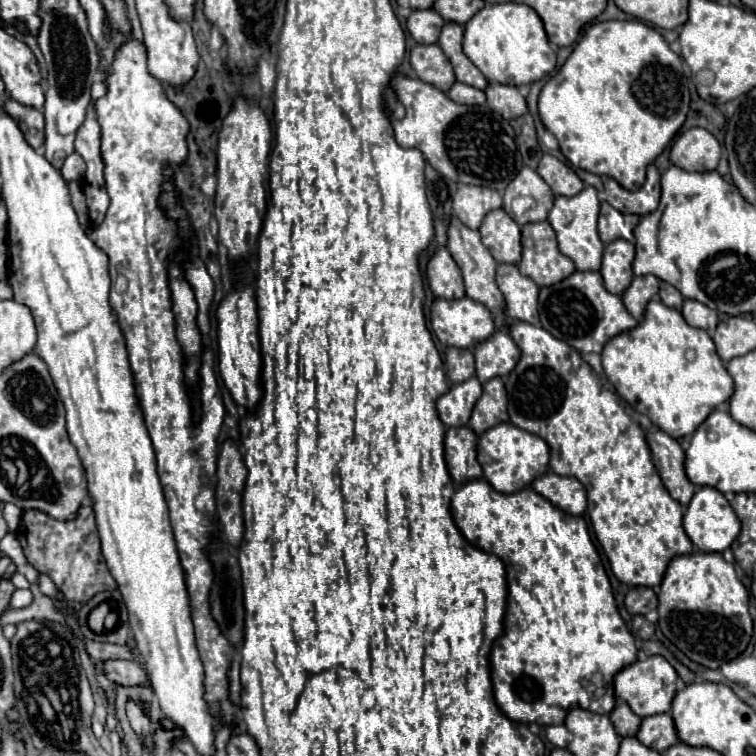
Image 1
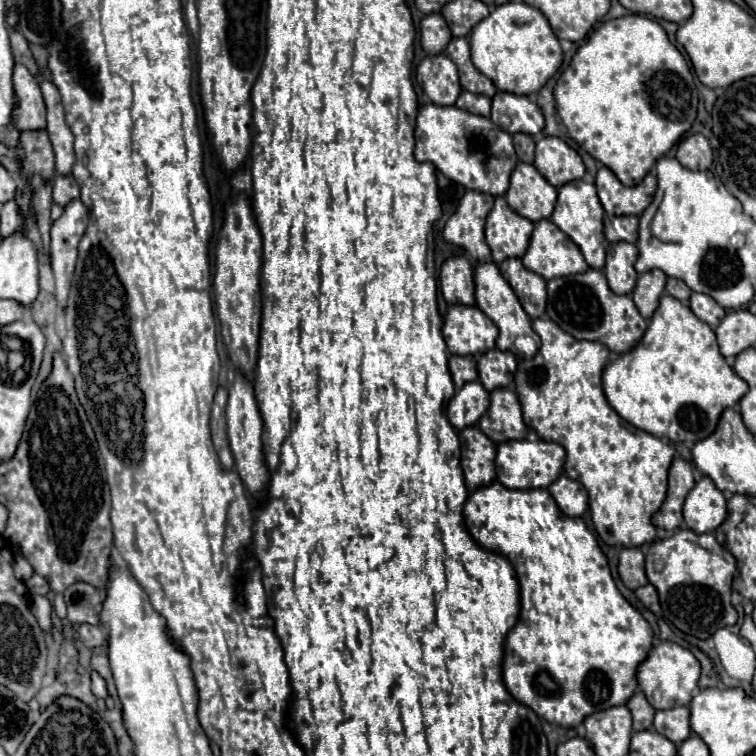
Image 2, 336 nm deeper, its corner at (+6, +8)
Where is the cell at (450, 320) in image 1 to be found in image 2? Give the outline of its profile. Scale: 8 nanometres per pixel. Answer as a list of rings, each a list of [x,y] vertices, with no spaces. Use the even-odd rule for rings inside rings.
[[[452,305],[442,327],[448,351],[454,355],[480,355],[494,347],[498,327],[478,307]]]

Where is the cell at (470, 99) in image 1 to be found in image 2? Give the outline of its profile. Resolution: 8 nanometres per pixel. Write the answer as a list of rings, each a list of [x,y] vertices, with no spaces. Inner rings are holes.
[[[462,91],[458,101],[456,101],[456,107],[466,109],[466,111],[476,113],[476,115],[490,117],[490,97],[486,97],[486,95],[476,95],[476,93],[470,93],[470,91]]]

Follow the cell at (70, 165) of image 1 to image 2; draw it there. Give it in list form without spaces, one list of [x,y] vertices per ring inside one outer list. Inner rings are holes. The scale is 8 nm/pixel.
[[[54,175],[54,203],[58,205],[66,205],[68,201],[76,199],[80,195],[80,185],[76,183],[76,179],[72,175]]]

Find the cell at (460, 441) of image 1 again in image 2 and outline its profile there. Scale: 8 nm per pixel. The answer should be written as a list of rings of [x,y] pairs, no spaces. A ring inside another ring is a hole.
[[[466,427],[460,435],[462,445],[462,457],[460,465],[464,471],[466,487],[468,491],[474,491],[478,487],[484,487],[494,481],[494,457],[496,457],[496,445],[476,427]]]

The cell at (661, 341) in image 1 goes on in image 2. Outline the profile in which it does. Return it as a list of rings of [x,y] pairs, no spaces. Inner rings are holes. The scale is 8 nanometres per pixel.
[[[664,293],[660,305],[654,311],[644,337],[616,361],[610,361],[602,373],[604,395],[616,413],[632,423],[634,427],[648,431],[656,437],[668,437],[670,441],[700,441],[708,437],[726,407],[732,407],[748,391],[744,379],[740,379],[734,369],[724,361],[714,331],[700,321],[688,305],[680,303],[672,295]]]

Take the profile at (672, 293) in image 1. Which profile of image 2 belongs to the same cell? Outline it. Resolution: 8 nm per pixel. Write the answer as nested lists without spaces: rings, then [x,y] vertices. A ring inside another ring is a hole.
[[[668,277],[668,281],[666,281],[666,293],[670,293],[672,297],[676,297],[678,301],[682,301],[682,303],[686,305],[688,299],[690,299],[690,293],[692,293],[692,291],[688,289],[688,285],[686,285],[684,281]]]

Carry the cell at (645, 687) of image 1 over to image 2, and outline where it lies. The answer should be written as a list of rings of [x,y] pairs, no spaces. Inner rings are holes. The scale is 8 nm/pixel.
[[[662,641],[652,647],[648,657],[638,665],[636,669],[636,681],[638,689],[644,691],[648,703],[652,703],[654,709],[668,709],[668,707],[678,707],[678,705],[688,705],[692,699],[692,693],[698,687],[698,677],[700,677],[700,663],[698,659],[684,647]]]

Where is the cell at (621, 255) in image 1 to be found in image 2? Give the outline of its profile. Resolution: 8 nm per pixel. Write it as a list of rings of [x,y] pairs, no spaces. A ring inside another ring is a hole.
[[[618,241],[612,243],[606,249],[606,279],[608,279],[608,287],[618,293],[618,295],[630,295],[638,273],[634,271],[634,263],[638,257],[638,247],[634,243],[626,243],[626,241]]]

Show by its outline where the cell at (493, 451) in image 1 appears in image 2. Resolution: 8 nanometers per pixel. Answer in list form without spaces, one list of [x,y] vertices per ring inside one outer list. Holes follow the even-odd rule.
[[[504,441],[496,447],[496,477],[508,489],[532,489],[532,487],[548,487],[562,471],[564,465],[564,449],[558,443],[550,441]]]

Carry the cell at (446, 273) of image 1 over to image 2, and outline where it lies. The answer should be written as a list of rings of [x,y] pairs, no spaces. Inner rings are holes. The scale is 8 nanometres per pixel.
[[[450,257],[442,263],[440,289],[446,303],[474,305],[474,273],[466,257]]]

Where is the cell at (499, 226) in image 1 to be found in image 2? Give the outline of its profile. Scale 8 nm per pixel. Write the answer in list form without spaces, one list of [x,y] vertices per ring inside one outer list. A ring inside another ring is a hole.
[[[496,197],[496,203],[486,217],[486,243],[492,251],[494,263],[508,257],[522,257],[528,249],[532,229],[532,221],[514,213],[504,197]]]

